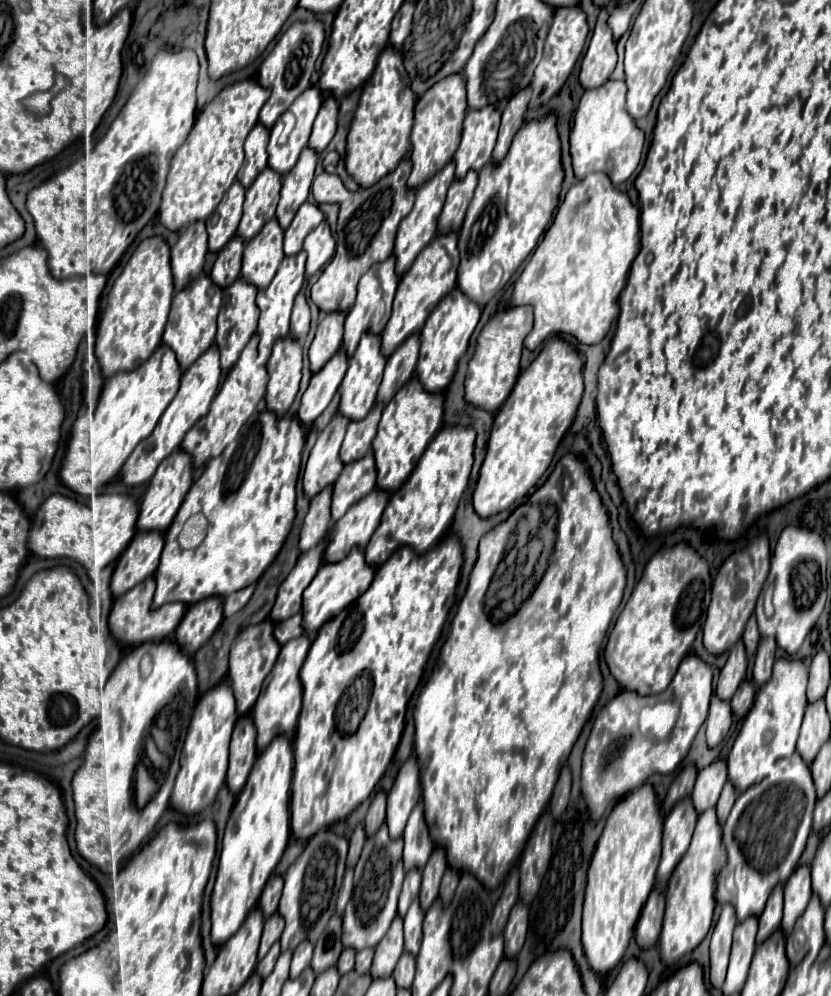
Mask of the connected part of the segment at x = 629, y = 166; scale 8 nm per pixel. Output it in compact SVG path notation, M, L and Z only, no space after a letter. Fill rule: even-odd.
M606 81L602 87L584 91L576 115L574 127L570 131L570 155L574 175L584 179L588 173L604 171L614 185L624 183L640 163L644 147L644 133L636 127L634 119L626 111L626 83L624 81ZM608 163L614 163L610 169Z

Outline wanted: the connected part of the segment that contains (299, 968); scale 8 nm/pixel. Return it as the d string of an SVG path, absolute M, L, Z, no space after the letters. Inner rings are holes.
M304 941L304 943L298 945L298 949L294 951L294 957L292 957L292 967L290 967L290 977L292 979L296 979L306 967L310 967L312 951L314 951L314 947L310 945L310 941Z

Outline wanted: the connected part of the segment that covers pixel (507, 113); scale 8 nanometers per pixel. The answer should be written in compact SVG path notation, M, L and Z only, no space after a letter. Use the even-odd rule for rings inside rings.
M526 87L524 91L518 91L510 101L508 101L508 107L504 109L502 113L502 125L500 125L500 133L498 133L498 143L496 143L496 149L494 149L494 155L492 155L492 163L500 163L508 149L510 149L510 143L516 135L516 131L522 127L524 123L524 113L526 113L526 107L528 107L528 101L530 101L530 95L532 95L532 89Z

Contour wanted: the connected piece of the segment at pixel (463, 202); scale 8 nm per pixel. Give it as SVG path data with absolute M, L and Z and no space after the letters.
M470 171L464 179L456 179L450 189L444 203L444 209L438 219L438 233L450 233L460 231L464 223L466 209L474 197L474 189L478 185L478 173Z

